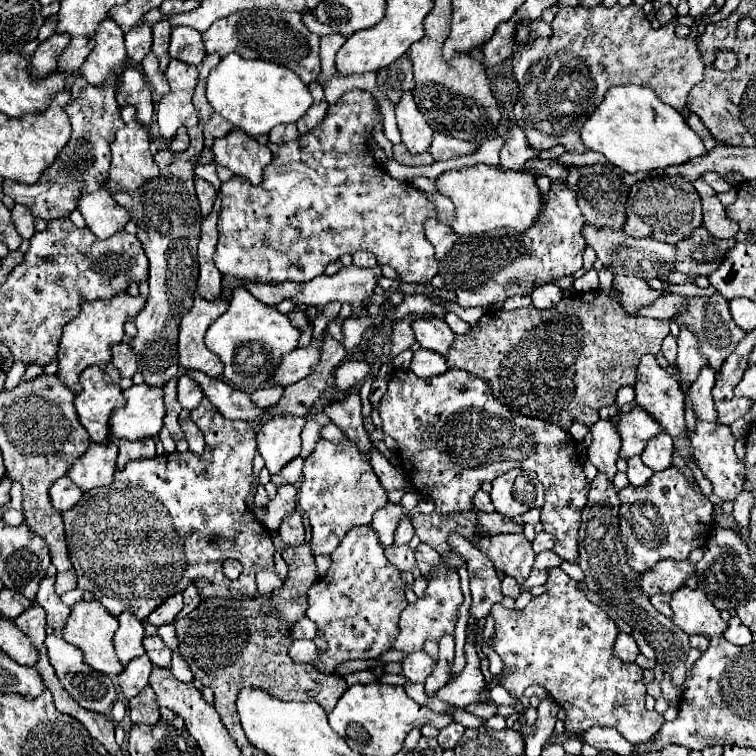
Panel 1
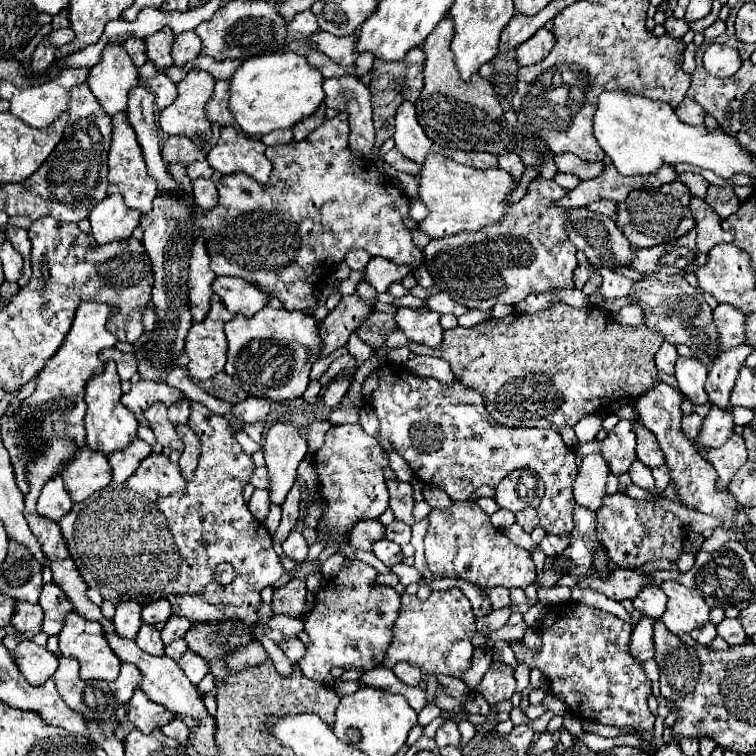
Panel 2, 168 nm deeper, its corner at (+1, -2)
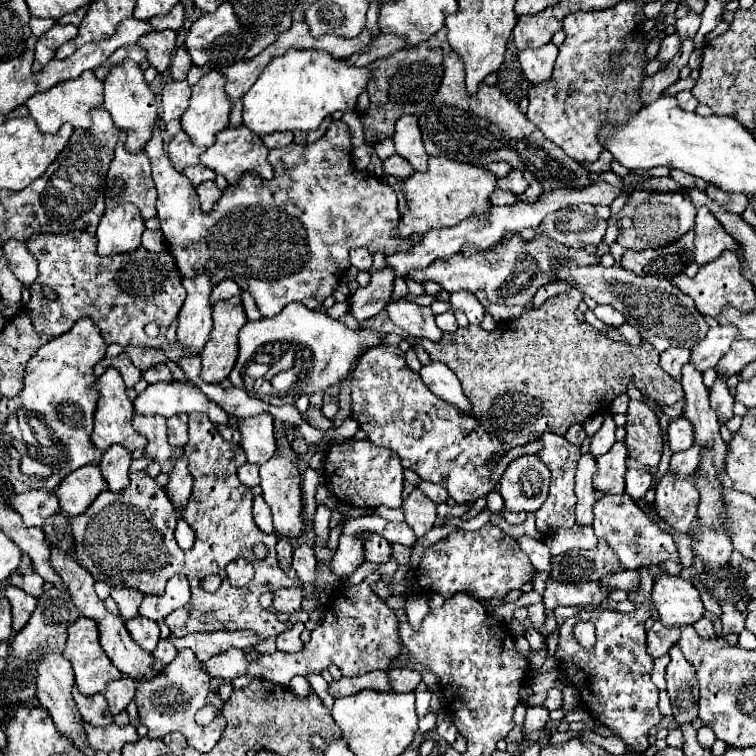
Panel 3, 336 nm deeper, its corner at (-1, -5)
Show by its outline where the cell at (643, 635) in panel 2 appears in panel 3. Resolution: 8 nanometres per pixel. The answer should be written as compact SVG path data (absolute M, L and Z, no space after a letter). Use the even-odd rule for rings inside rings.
M659 619L653 623L653 627L647 631L647 653L657 659L657 657L663 657L667 655L669 647L673 643L677 643L679 639L679 629L675 627L665 627Z

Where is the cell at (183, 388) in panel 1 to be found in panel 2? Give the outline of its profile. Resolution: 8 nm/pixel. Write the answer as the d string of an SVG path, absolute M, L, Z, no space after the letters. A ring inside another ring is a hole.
M183 400L183 402L169 406L167 418L171 420L171 424L187 424L187 420L189 420L189 400Z

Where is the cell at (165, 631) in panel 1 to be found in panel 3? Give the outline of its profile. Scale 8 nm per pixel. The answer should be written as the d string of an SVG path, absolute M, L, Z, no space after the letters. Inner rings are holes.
M183 649L177 653L177 657L163 669L163 673L151 681L139 683L137 685L137 693L135 693L135 703L139 709L139 721L147 727L147 737L149 739L157 739L157 737L165 737L167 733L173 731L181 731L187 737L187 743L191 747L195 747L201 753L207 753L215 747L215 743L219 741L221 733L223 733L223 725L225 725L225 717L219 713L215 717L213 723L209 723L207 727L201 727L195 723L195 713L205 707L205 705L215 705L215 707L223 707L223 701L219 699L217 693L211 693L209 689L209 681L211 677L201 669L199 659L195 657L195 653L191 649Z

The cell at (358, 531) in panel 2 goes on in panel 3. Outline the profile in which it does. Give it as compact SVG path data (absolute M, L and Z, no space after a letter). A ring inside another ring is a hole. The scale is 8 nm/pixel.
M341 535L339 537L339 547L329 563L331 571L339 577L345 579L349 577L363 561L365 561L365 551L363 551L365 539L359 535Z

